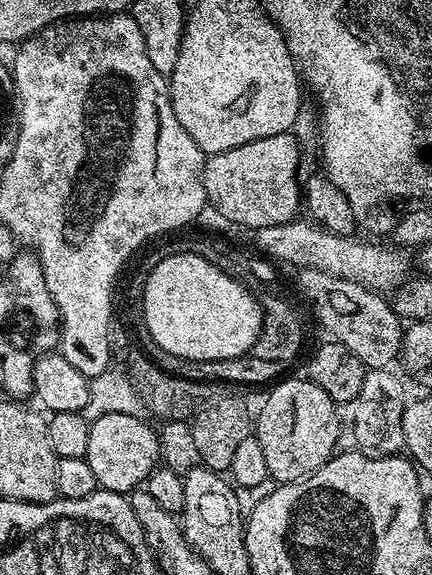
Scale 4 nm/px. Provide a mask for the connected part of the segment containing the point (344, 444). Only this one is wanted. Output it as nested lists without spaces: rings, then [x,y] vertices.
[[[390,368],[367,369],[364,385],[357,396],[339,405],[337,438],[339,453],[391,457],[405,449],[402,420],[406,396],[403,382],[392,371]]]

